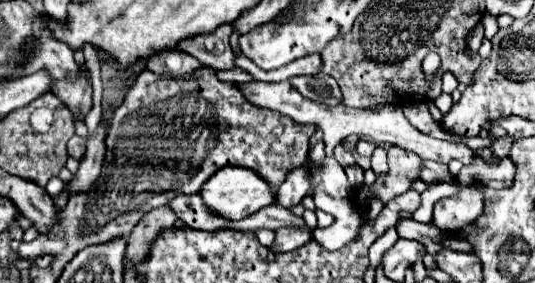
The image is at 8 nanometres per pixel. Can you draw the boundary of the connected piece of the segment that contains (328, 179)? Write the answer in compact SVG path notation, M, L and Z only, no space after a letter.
M323 157L321 163L317 161L309 161L309 169L311 169L311 187L313 187L313 199L317 203L317 209L323 209L327 213L331 213L335 217L335 223L331 227L320 228L316 227L312 231L312 238L317 243L323 243L325 249L335 251L341 245L347 245L351 239L357 237L359 227L363 225L359 211L355 207L355 197L353 197L353 189L347 181L345 169L337 163L335 157Z

